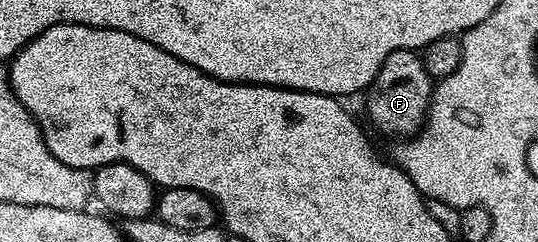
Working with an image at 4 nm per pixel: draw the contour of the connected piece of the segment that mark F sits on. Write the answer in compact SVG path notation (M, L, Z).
M415 50L392 51L380 67L376 79L365 90L366 113L370 121L382 133L394 139L409 139L426 124L430 112L430 94L435 82L425 70L421 56Z

